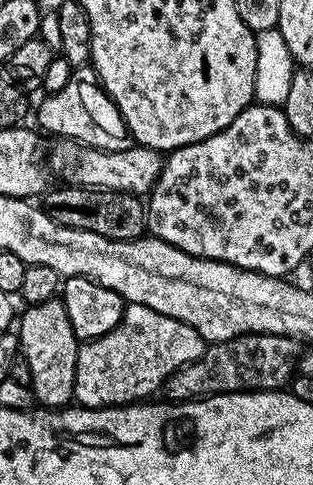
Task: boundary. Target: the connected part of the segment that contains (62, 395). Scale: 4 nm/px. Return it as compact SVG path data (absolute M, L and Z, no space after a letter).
M60 298L43 301L34 307L26 306L19 315L19 354L31 368L31 388L33 398L42 408L60 409L74 402L75 365L77 364L77 348L79 341L75 337L75 329L71 329L71 317L67 317L67 309Z

